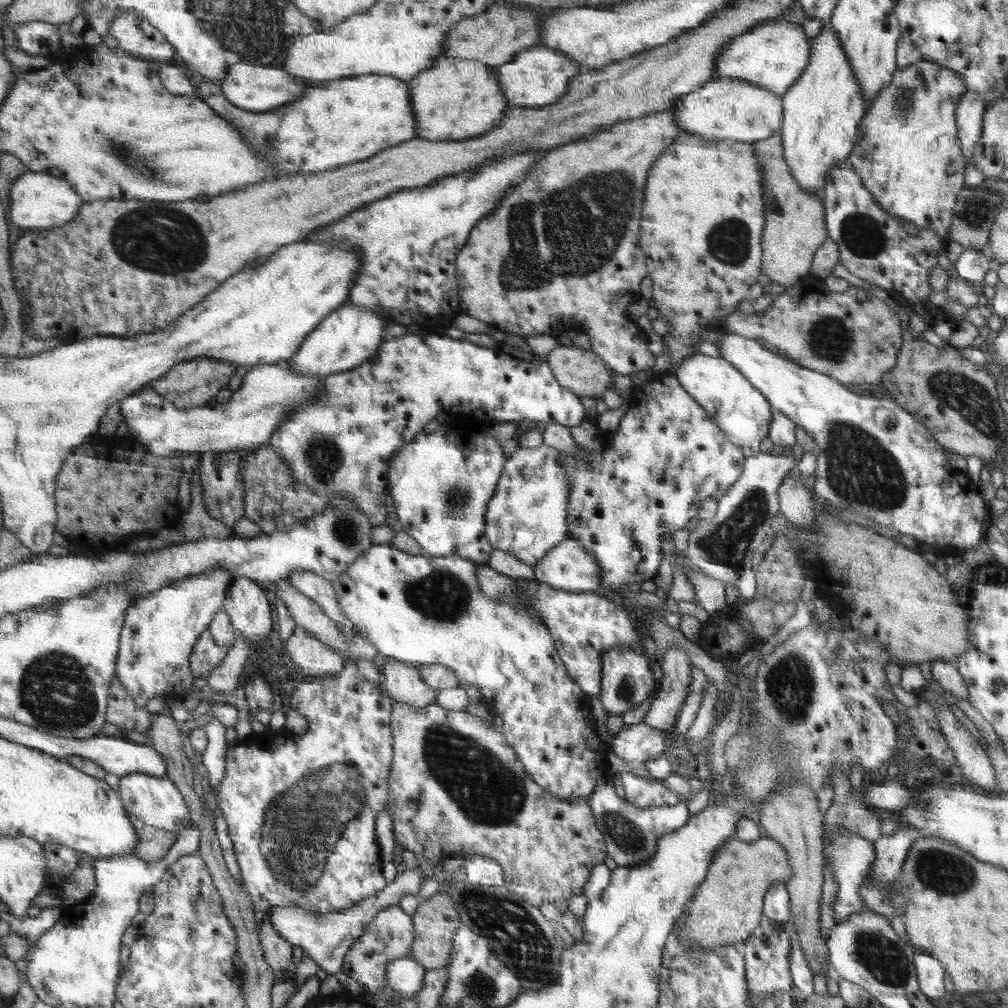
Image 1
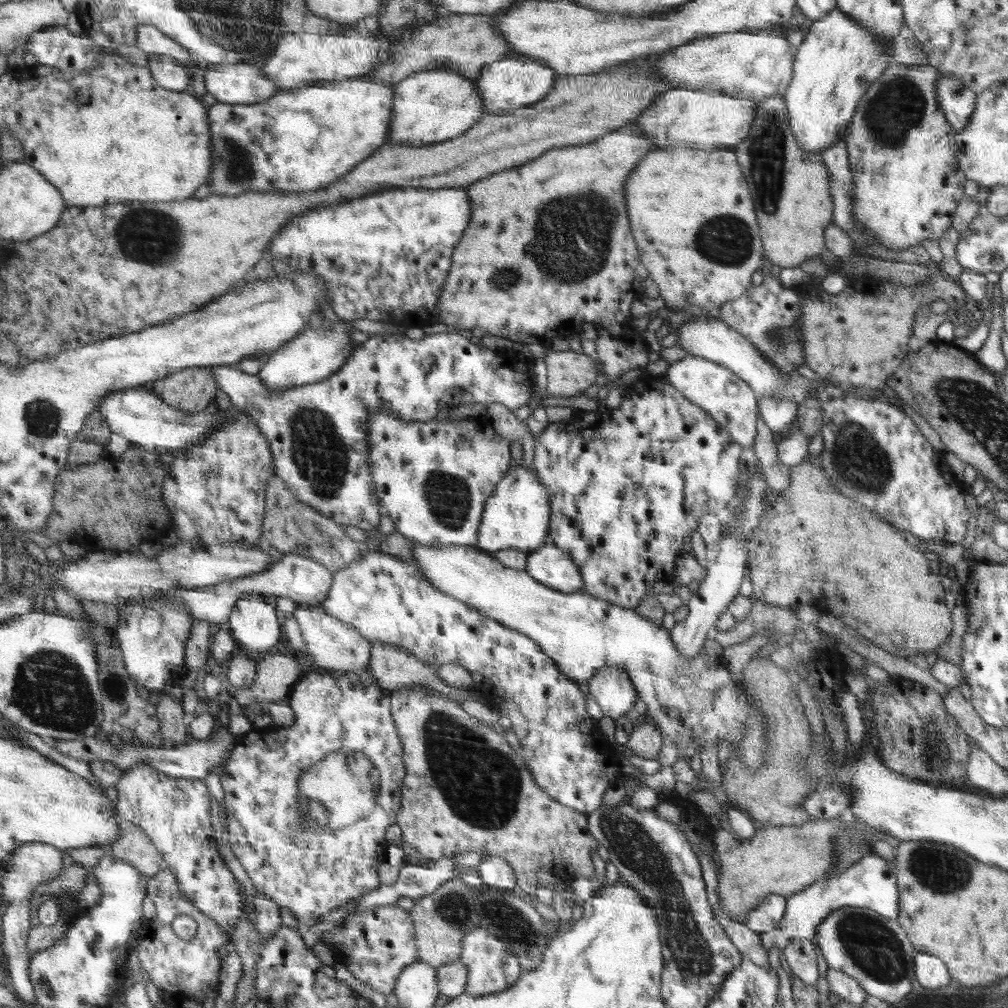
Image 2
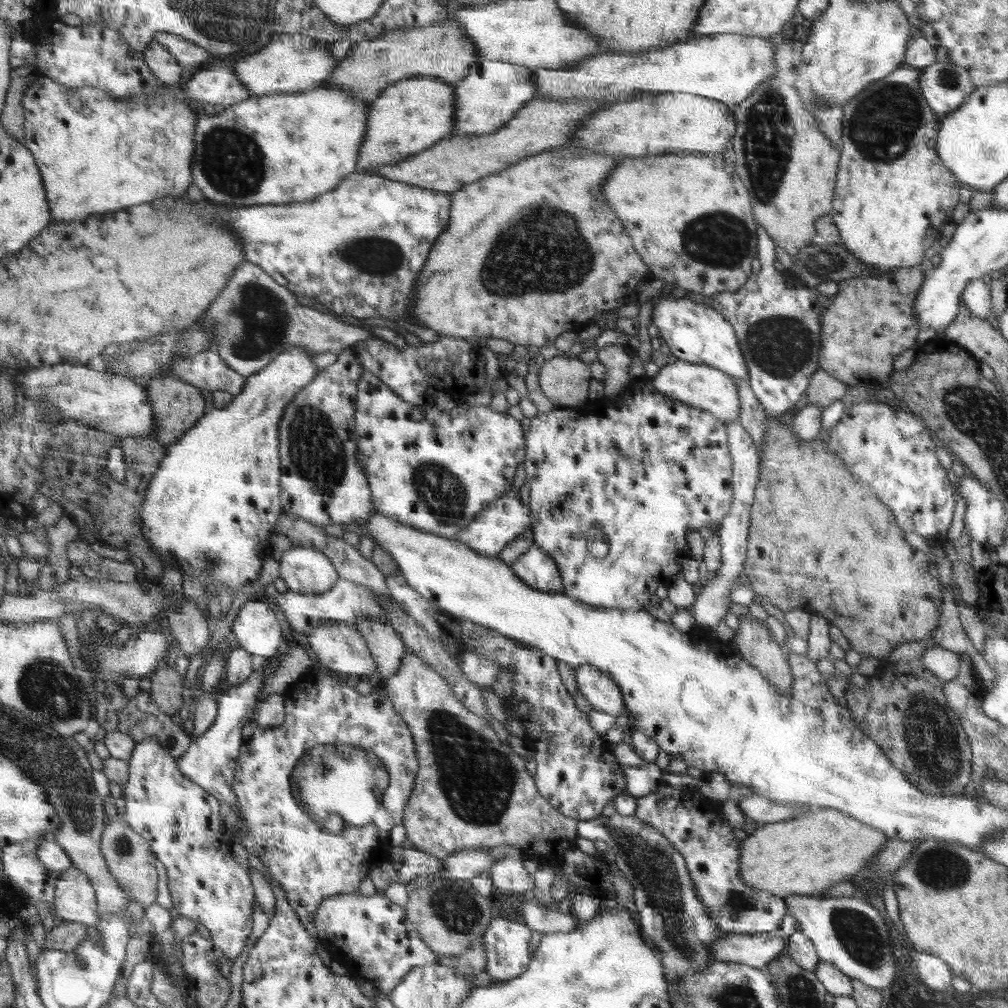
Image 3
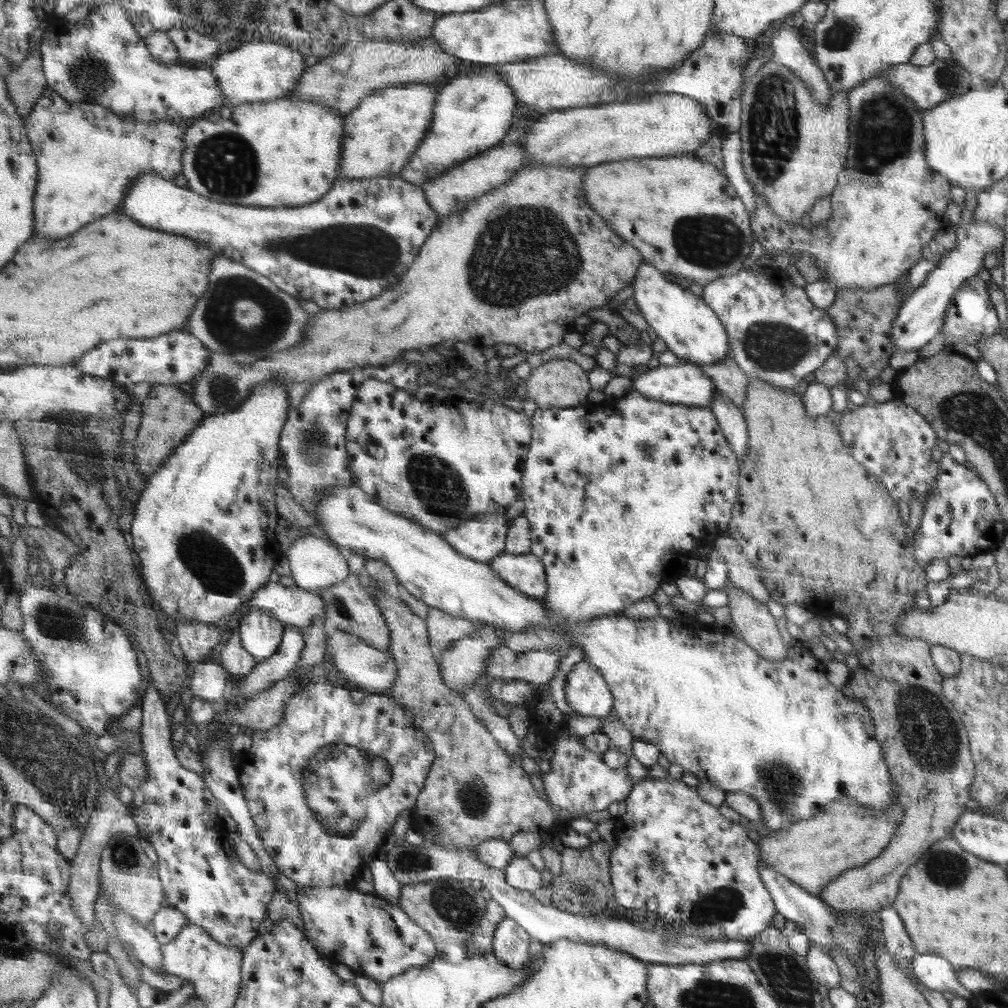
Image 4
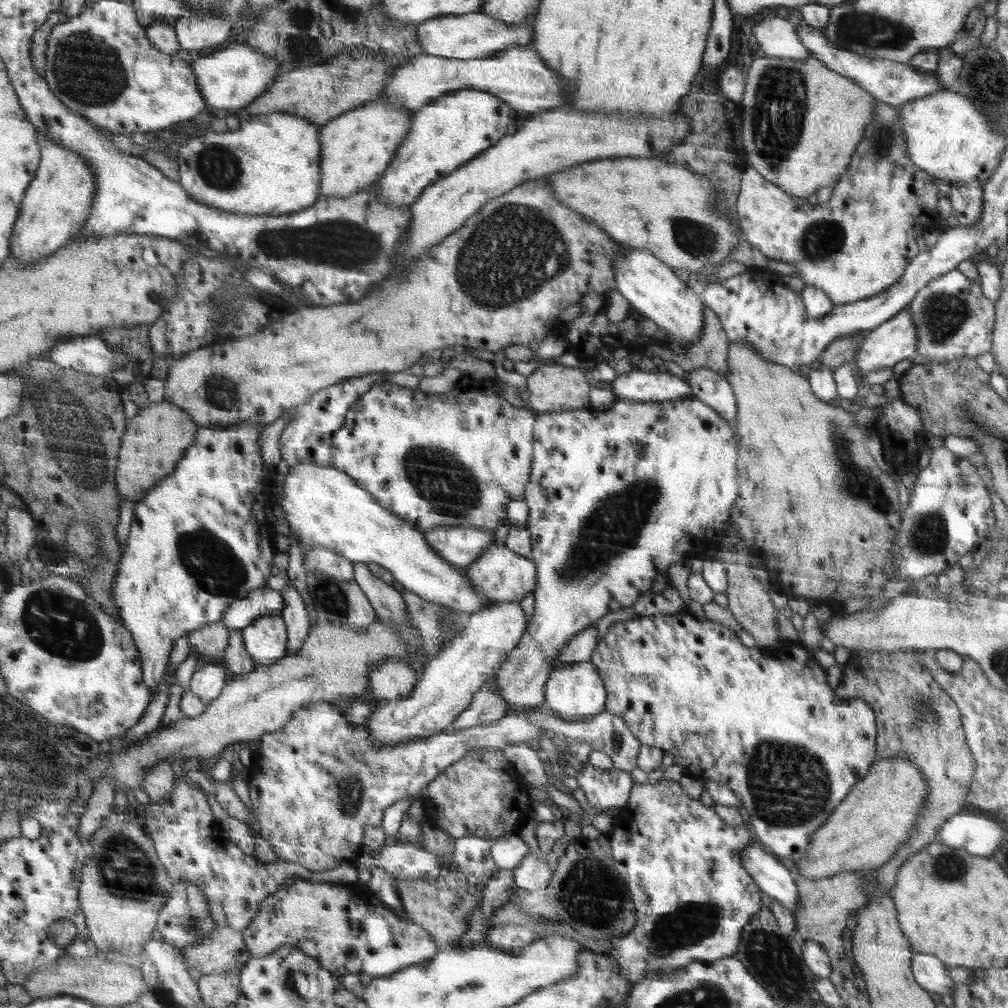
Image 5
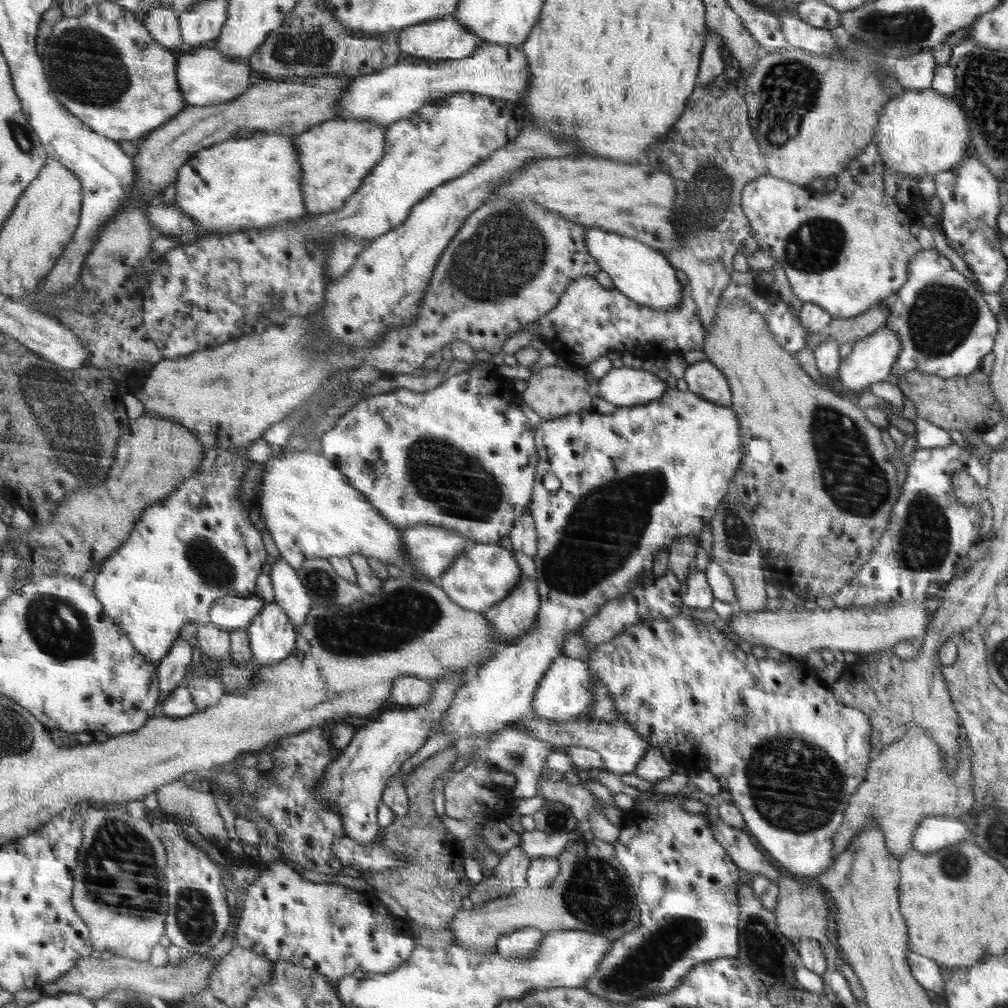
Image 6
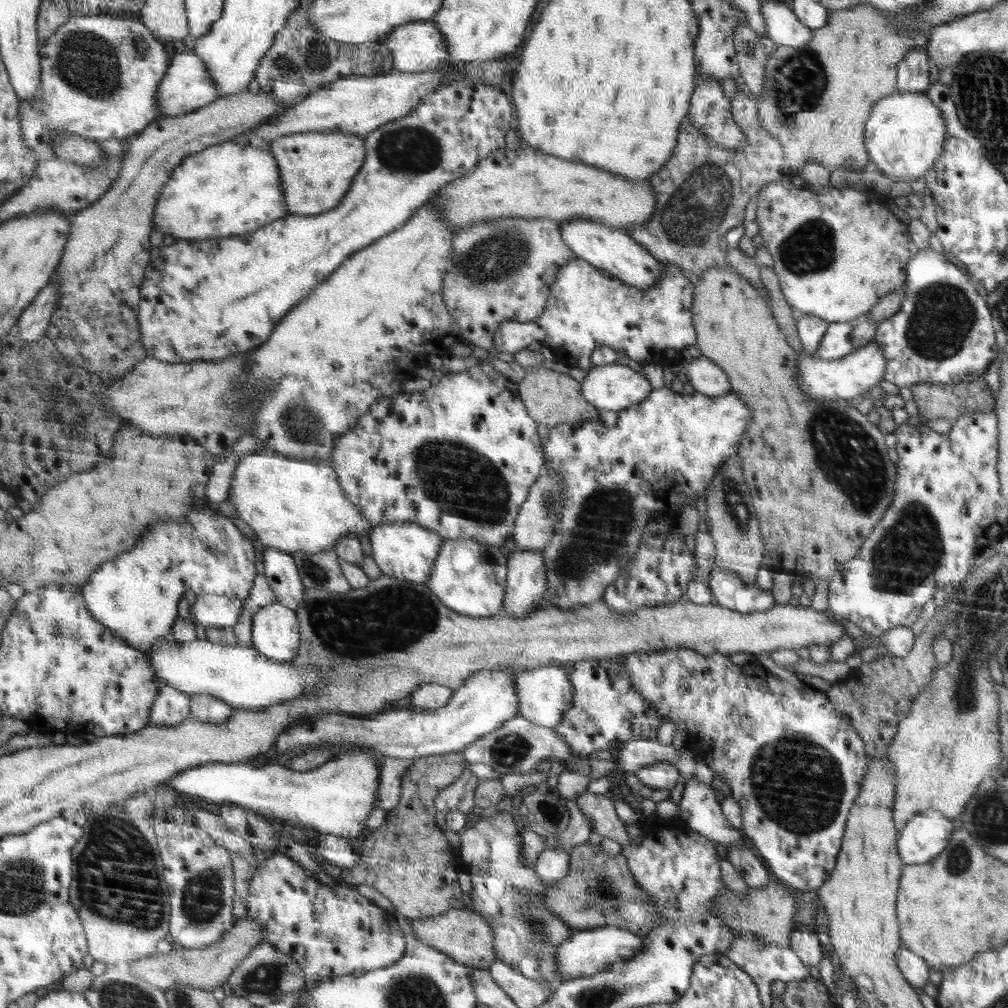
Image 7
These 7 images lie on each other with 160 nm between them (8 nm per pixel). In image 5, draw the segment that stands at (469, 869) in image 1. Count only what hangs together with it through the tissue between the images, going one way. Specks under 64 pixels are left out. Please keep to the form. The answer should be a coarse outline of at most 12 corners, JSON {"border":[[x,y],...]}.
{"border":[[532,852],[513,870],[514,888],[547,888],[553,879],[544,856]]}

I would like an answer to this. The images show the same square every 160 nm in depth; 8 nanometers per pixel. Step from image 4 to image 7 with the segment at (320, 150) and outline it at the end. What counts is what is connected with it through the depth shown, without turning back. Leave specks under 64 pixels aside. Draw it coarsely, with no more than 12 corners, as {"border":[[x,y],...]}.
{"border":[[226,141],[173,170],[154,228],[252,233],[288,214],[272,150]]}

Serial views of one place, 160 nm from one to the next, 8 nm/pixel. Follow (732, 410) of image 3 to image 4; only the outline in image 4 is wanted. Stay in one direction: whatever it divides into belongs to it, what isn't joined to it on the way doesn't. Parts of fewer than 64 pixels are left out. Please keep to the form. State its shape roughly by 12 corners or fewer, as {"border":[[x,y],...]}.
{"border":[[660,365],[632,391],[666,403],[709,408],[719,393],[698,365]]}

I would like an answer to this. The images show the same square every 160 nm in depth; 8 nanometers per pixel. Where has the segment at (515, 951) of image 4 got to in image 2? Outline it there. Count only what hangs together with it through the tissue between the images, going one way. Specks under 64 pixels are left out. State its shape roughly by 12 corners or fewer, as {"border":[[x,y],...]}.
{"border":[[466,934],[459,959],[466,994],[502,993],[522,977],[500,936]]}

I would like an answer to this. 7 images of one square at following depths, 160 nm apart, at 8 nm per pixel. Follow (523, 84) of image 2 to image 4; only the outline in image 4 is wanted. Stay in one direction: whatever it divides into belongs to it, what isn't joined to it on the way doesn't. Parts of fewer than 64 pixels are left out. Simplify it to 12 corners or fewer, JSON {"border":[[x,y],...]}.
{"border":[[473,63],[446,82],[432,126],[400,179],[493,148],[516,91],[500,67]]}

